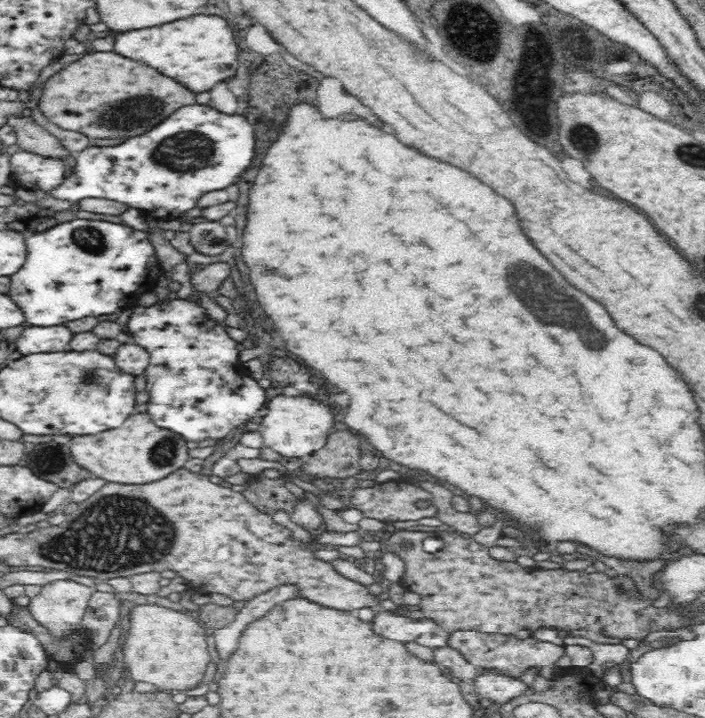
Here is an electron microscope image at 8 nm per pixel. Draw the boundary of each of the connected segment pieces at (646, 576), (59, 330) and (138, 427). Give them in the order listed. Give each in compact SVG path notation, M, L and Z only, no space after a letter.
M592 552L590 556L593 556L597 560L603 562L607 567L611 566L618 574L620 574L621 571L624 571L622 575L628 576L634 580L634 584L638 586L638 590L642 592L642 596L644 596L644 598L648 598L648 600L653 602L657 594L660 594L660 592L658 592L658 590L654 590L654 586L652 586L652 574L654 574L654 572L658 572L658 570L664 566L664 562L666 562L666 560L658 559L652 562L635 564L615 558L606 558L596 552Z
M32 326L26 328L18 340L16 340L16 348L26 356L26 354L36 354L36 352L44 352L44 350L66 350L68 342L72 340L72 332L64 326L48 326L48 328L40 328L40 326Z
M147 412L131 414L122 428L106 430L98 436L74 436L68 445L74 461L82 468L106 482L122 485L156 482L172 474L172 470L184 467L184 462L190 457L186 440L180 435L158 428Z

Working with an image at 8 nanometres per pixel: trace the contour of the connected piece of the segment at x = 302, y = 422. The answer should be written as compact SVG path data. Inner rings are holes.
M274 396L268 402L268 412L264 411L260 420L258 433L263 438L264 447L288 458L302 458L320 450L334 426L334 416L328 406L316 404L316 400L306 396Z

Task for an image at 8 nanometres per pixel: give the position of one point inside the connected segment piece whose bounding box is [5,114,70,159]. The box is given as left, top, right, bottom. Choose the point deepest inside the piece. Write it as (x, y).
(30, 136)

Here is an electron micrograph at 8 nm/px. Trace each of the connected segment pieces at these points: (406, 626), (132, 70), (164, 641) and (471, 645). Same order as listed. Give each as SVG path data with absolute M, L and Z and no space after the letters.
M391 611L379 612L371 622L374 634L401 643L415 641L421 634L432 633L439 628L440 626L432 620L412 620L405 614Z
M114 52L88 54L69 64L52 75L41 92L38 106L50 122L64 130L81 132L88 138L125 140L156 126L174 110L196 104L196 94L174 78L140 62L120 58L120 54Z
M137 602L128 614L128 632L124 635L124 642L120 648L123 649L122 658L127 678L138 682L148 682L156 686L160 692L179 692L196 688L201 682L208 663L210 654L206 644L206 627L195 618L160 606L155 602Z
M455 630L449 633L447 645L457 650L472 665L479 668L494 668L498 674L519 678L528 668L546 668L554 666L560 658L564 658L565 645L543 642L536 638L518 638L514 635L487 633L477 630Z

